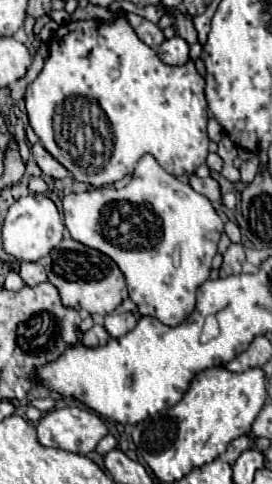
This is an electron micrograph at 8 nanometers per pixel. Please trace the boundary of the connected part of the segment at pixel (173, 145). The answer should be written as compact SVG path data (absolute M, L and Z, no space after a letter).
M119 17L117 21L113 23L99 23L99 21L77 21L77 23L67 23L67 25L61 25L57 29L57 33L53 35L53 39L49 41L49 57L43 65L43 71L37 75L37 79L27 87L27 93L25 93L25 105L27 105L27 115L29 115L29 123L31 127L35 129L35 133L39 135L43 147L77 179L77 181L83 181L83 183L89 183L93 187L103 187L103 185L111 185L119 179L123 179L125 175L133 173L133 167L135 163L143 157L143 155L153 155L157 159L157 163L171 175L175 177L181 177L181 175L193 175L195 169L199 165L205 163L207 159L207 145L209 145L209 137L207 137L207 99L205 99L205 93L203 93L203 87L205 87L205 81L203 77L197 73L195 69L195 63L193 61L187 61L185 65L181 67L171 67L171 65L165 65L157 53L143 45L143 41L139 41L139 37L135 35L135 31L131 29L129 21L125 17Z

